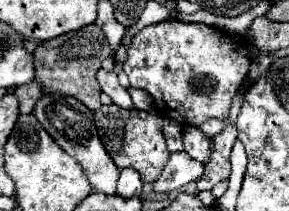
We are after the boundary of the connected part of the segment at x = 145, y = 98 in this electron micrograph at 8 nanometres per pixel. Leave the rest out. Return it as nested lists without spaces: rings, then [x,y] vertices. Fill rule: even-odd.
[[[130,90],[130,96],[132,96],[134,106],[138,110],[150,110],[152,108],[152,96],[146,90]]]

